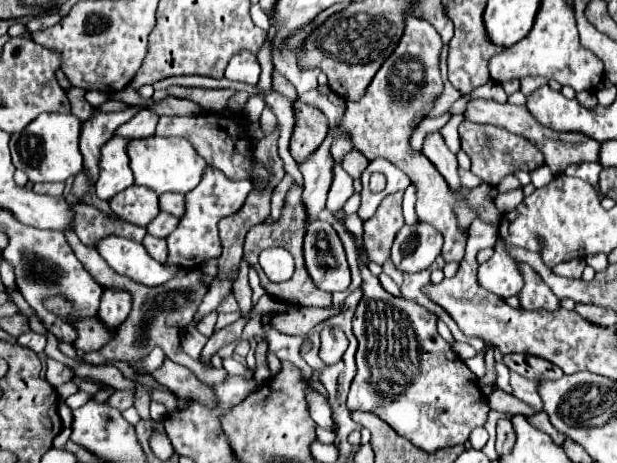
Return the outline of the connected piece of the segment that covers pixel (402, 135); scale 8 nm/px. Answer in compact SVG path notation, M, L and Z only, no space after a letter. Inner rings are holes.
M407 16L405 24L407 24L405 34L403 34L397 50L383 62L383 66L371 80L365 96L357 102L349 102L349 100L345 102L343 118L339 122L339 128L333 132L349 136L353 142L353 148L367 156L369 161L377 156L383 156L409 176L409 180L415 184L415 190L417 190L419 220L429 222L429 224L437 226L437 230L441 230L441 234L445 238L441 256L447 262L461 262L467 236L461 234L461 230L457 230L457 220L453 214L455 198L465 196L465 198L469 198L469 202L475 208L483 208L483 218L487 222L499 220L501 212L497 210L497 206L493 202L489 202L489 198L485 198L485 194L491 190L491 186L481 184L479 188L473 188L473 190L461 188L459 194L453 194L449 190L449 186L445 186L445 180L441 178L441 174L437 174L437 168L429 162L429 158L423 152L411 148L411 144L409 144L411 132L417 128L421 118L433 108L433 102L443 92L443 80L441 80L441 72L439 72L439 56L441 56L443 42L441 42L437 30L433 30L433 26L429 26L429 22L425 22L421 18Z

